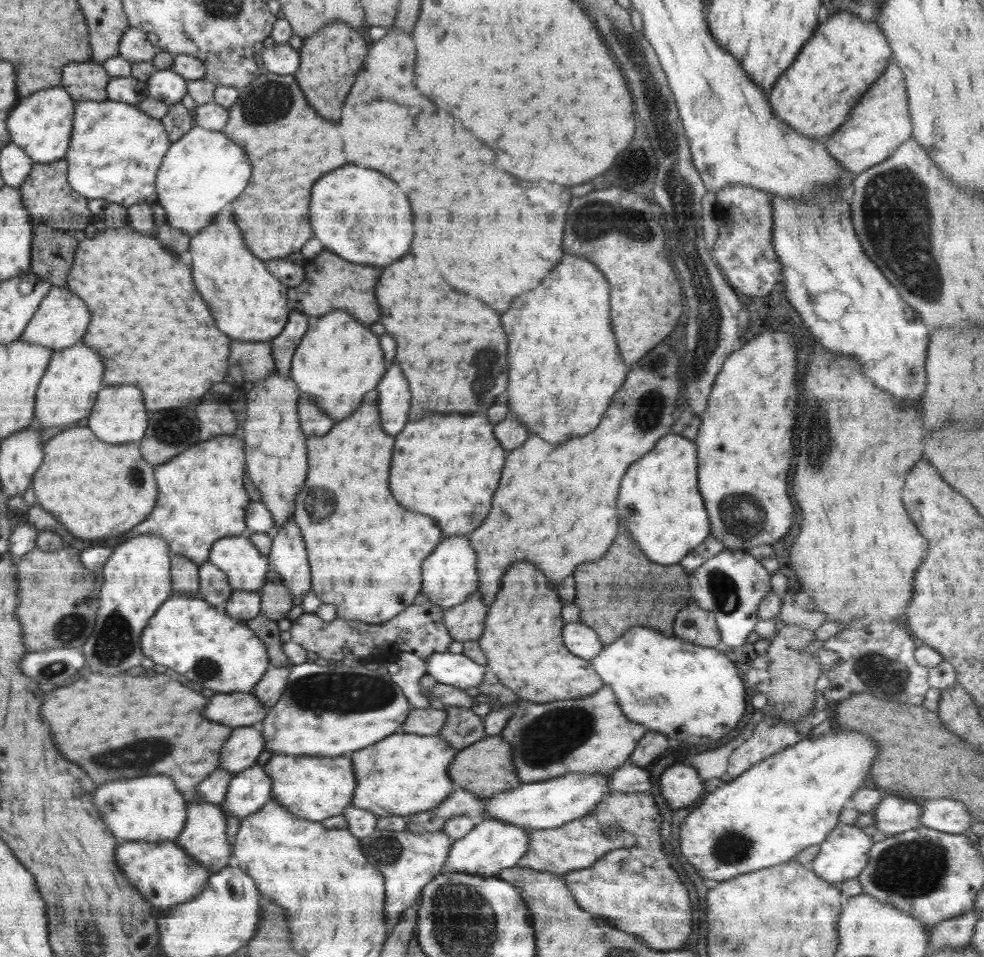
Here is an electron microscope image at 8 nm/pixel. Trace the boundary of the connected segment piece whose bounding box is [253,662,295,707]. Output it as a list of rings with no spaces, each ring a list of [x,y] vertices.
[[[290,662],[286,666],[269,665],[266,674],[262,675],[262,679],[254,686],[253,693],[264,703],[271,707],[282,696],[290,670],[295,664]]]

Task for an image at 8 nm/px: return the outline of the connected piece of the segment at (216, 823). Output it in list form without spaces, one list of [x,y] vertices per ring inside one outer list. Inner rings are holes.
[[[188,800],[184,830],[182,830],[174,841],[180,845],[194,861],[198,861],[200,865],[204,865],[205,868],[208,868],[213,874],[217,874],[220,870],[227,868],[234,862],[231,856],[233,849],[232,846],[230,846],[230,841],[228,841],[228,835],[226,834],[226,824],[228,824],[228,820],[220,804]]]

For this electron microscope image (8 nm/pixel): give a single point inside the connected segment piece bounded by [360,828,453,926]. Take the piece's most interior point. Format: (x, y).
(409, 861)

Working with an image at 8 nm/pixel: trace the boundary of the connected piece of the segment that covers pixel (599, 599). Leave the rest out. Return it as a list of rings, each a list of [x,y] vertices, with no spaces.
[[[620,534],[600,559],[580,564],[574,578],[574,602],[582,610],[580,622],[598,633],[602,647],[610,645],[636,626],[646,626],[672,635],[678,611],[692,602],[689,573],[684,567],[680,563],[661,565],[652,562],[630,534]]]

